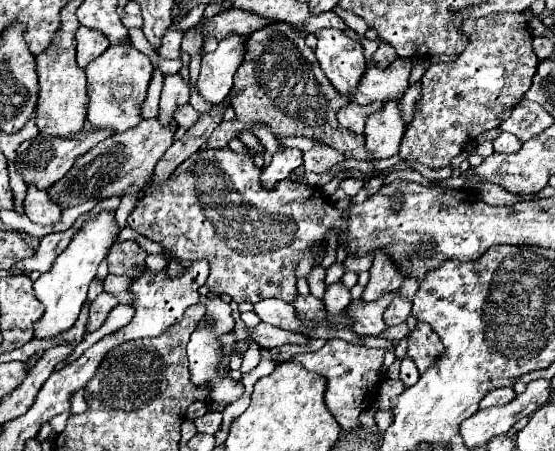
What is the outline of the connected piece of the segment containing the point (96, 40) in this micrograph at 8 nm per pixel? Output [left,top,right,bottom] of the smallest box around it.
[75,26,111,68]

